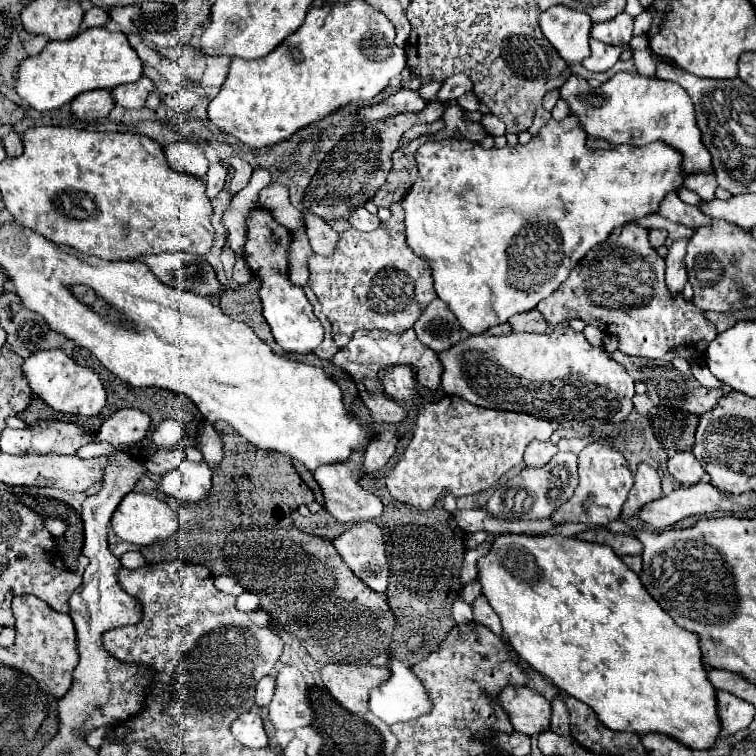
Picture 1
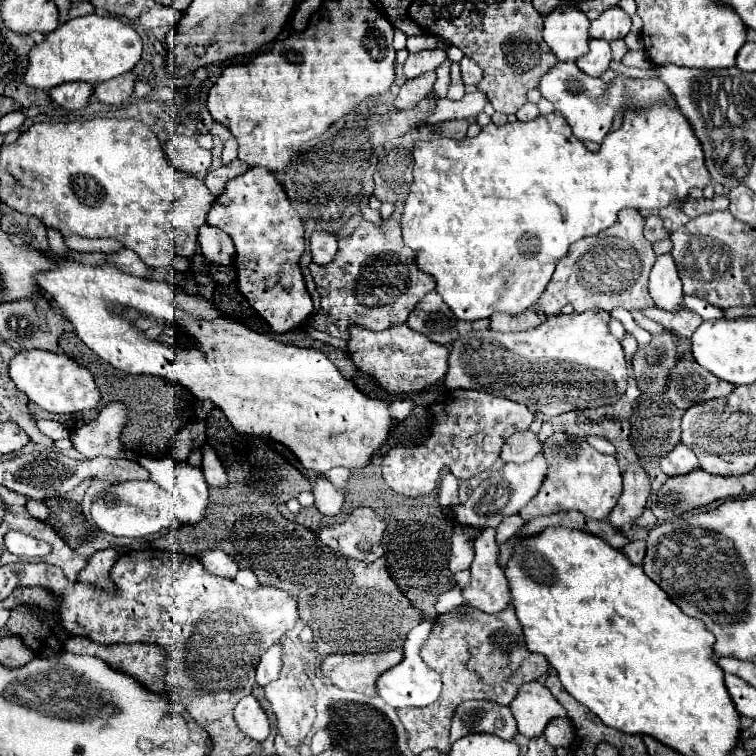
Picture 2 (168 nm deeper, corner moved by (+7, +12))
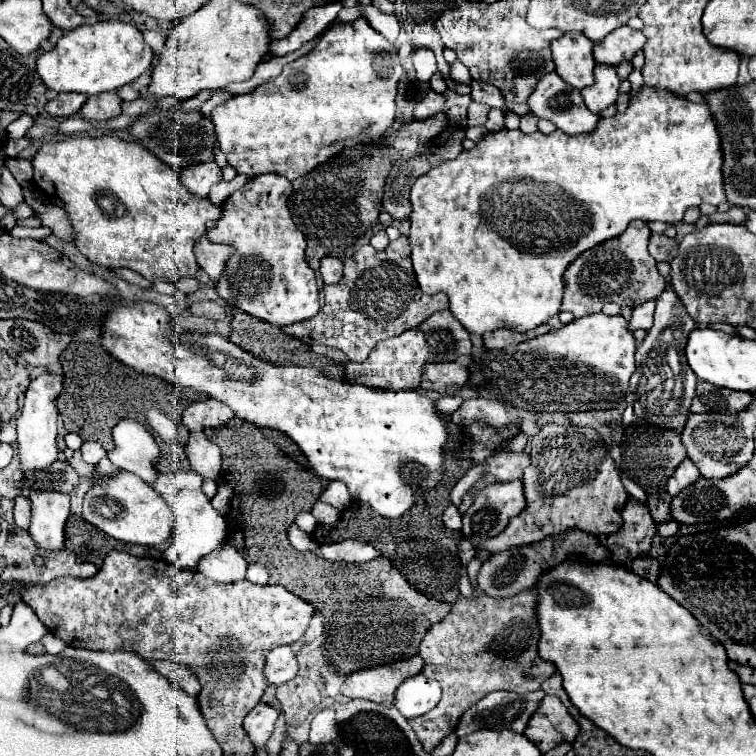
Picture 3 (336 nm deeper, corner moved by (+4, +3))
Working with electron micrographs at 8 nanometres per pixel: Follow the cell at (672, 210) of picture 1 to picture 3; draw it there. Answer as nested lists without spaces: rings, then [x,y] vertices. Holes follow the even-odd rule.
[[[732,206],[727,212],[716,212],[709,217],[711,224],[731,223],[736,225],[744,225],[746,219],[746,211],[743,208]]]

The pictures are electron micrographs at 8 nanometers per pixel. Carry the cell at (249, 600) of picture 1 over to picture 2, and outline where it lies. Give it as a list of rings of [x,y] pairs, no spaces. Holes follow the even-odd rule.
[[[240,568],[236,574],[236,582],[246,586],[246,588],[256,588],[258,586],[258,578],[250,568]]]

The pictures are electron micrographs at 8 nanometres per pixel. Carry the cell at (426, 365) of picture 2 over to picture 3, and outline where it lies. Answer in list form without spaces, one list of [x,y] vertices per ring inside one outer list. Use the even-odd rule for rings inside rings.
[[[427,363],[423,367],[421,391],[437,391],[441,395],[453,395],[467,383],[467,369],[459,363]]]

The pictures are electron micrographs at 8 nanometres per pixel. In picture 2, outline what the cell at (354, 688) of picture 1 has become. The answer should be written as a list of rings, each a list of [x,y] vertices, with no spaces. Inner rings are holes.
[[[402,650],[378,654],[330,654],[322,662],[322,672],[340,690],[376,694],[376,680],[404,656]]]

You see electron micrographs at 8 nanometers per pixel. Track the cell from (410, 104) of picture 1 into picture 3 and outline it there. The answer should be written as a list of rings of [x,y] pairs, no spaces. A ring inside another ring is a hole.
[[[433,89],[427,91],[425,99],[421,99],[417,105],[415,105],[415,111],[413,111],[413,117],[417,121],[423,121],[427,119],[429,115],[437,113],[437,111],[443,111],[443,103],[445,103],[445,97]]]

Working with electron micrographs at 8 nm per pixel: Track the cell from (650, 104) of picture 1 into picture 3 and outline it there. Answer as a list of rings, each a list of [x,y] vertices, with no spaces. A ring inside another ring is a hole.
[[[557,71],[547,73],[539,79],[533,95],[527,99],[527,105],[531,107],[533,115],[537,115],[539,119],[553,121],[557,125],[557,129],[561,129],[567,135],[591,135],[597,131],[597,123],[601,119],[601,115],[587,109],[583,97],[581,97],[581,91],[573,89],[567,81],[563,81]]]

